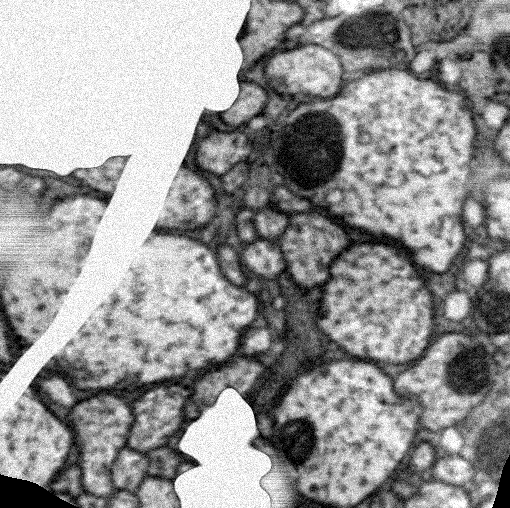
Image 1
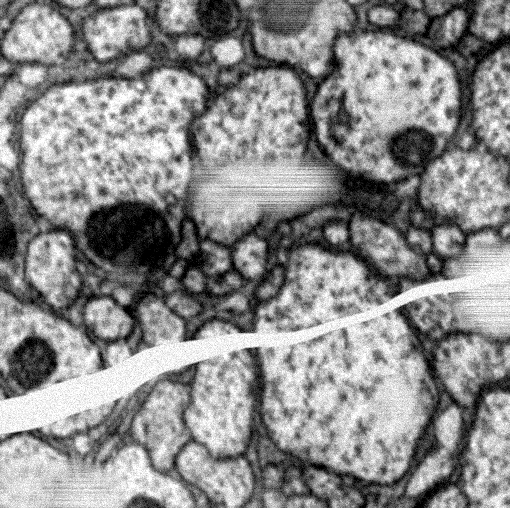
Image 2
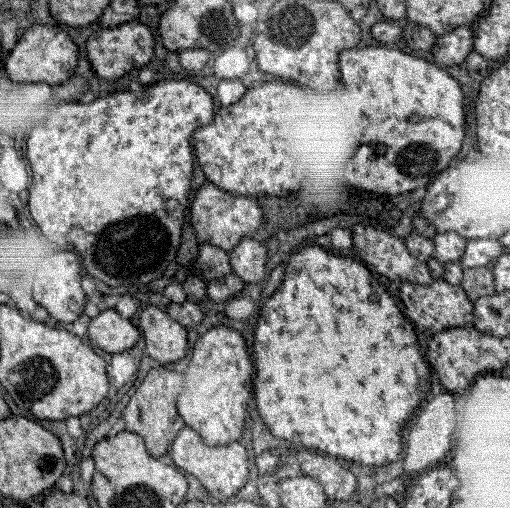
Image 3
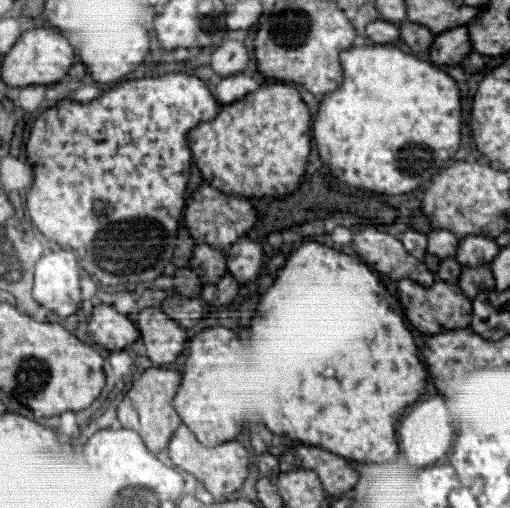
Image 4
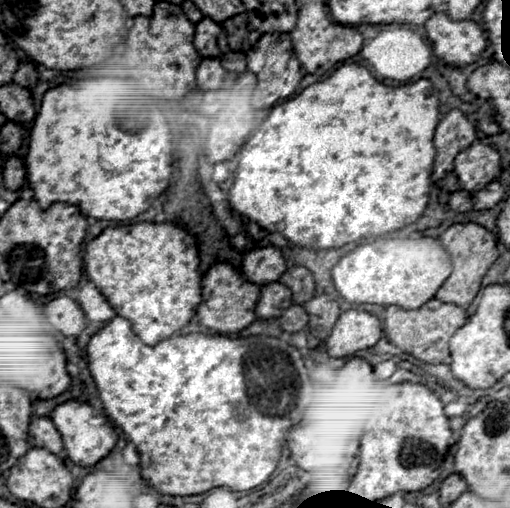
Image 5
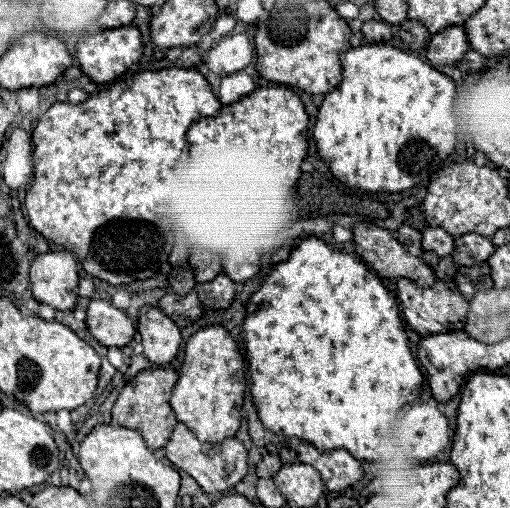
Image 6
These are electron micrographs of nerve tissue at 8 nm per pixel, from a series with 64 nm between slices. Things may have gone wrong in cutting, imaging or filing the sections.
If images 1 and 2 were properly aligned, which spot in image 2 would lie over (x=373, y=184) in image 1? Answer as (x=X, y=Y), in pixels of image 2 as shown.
(x=144, y=166)

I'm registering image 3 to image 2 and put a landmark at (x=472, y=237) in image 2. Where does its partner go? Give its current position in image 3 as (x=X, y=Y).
(x=475, y=245)

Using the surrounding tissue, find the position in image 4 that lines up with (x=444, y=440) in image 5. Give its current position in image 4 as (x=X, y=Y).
(x=37, y=405)

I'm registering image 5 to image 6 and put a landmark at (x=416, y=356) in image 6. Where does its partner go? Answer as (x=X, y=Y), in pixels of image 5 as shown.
(x=325, y=77)

